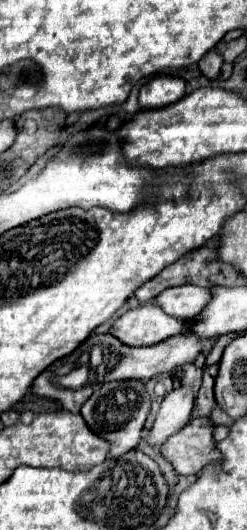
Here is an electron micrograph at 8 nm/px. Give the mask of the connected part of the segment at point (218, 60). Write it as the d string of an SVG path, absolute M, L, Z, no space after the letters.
M210 50L200 62L198 62L198 68L200 68L200 72L206 76L206 78L210 78L210 80L214 80L214 78L218 78L220 76L220 66L222 66L222 56L216 52L216 50Z

